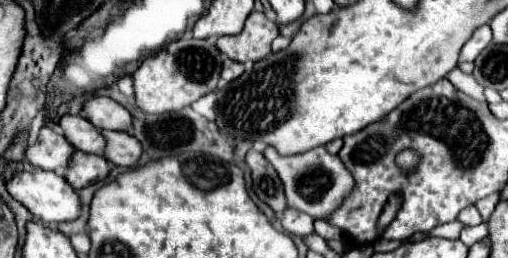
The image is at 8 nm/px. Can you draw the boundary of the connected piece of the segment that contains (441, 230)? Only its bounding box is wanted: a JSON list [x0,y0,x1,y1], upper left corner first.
[433,221,463,240]

